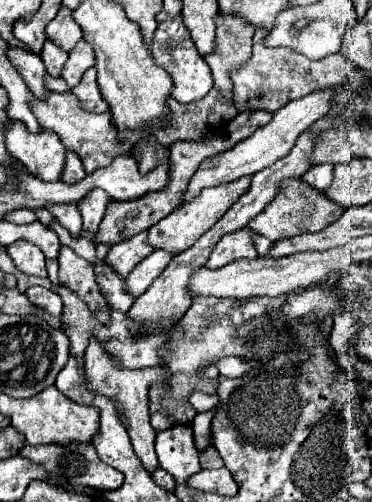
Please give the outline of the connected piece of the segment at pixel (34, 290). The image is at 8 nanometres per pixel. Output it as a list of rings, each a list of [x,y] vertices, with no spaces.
[[[31,286],[31,288],[27,288],[25,294],[27,294],[27,298],[29,298],[33,304],[45,308],[49,314],[61,316],[63,302],[61,302],[59,294],[55,294],[53,290],[47,290],[47,288],[43,288],[43,286]]]

